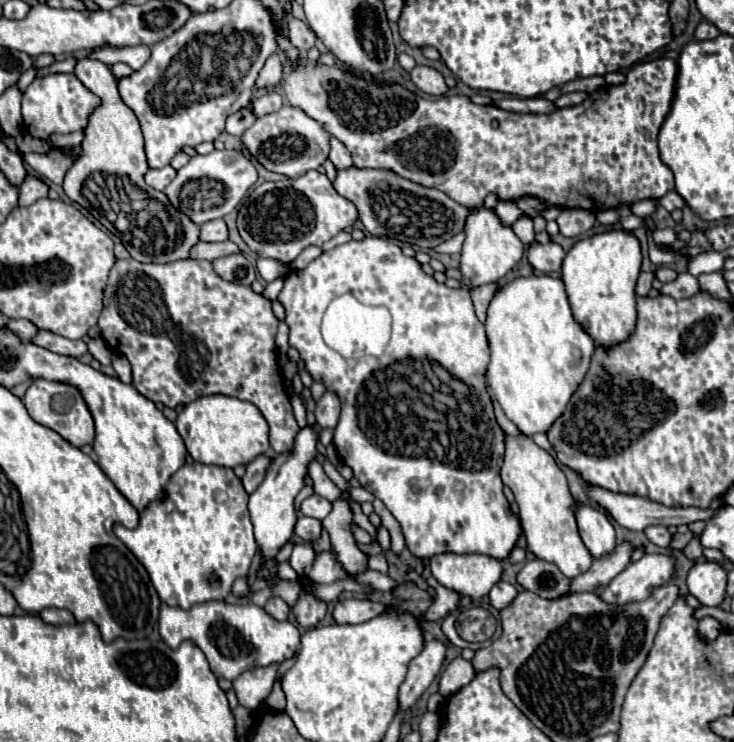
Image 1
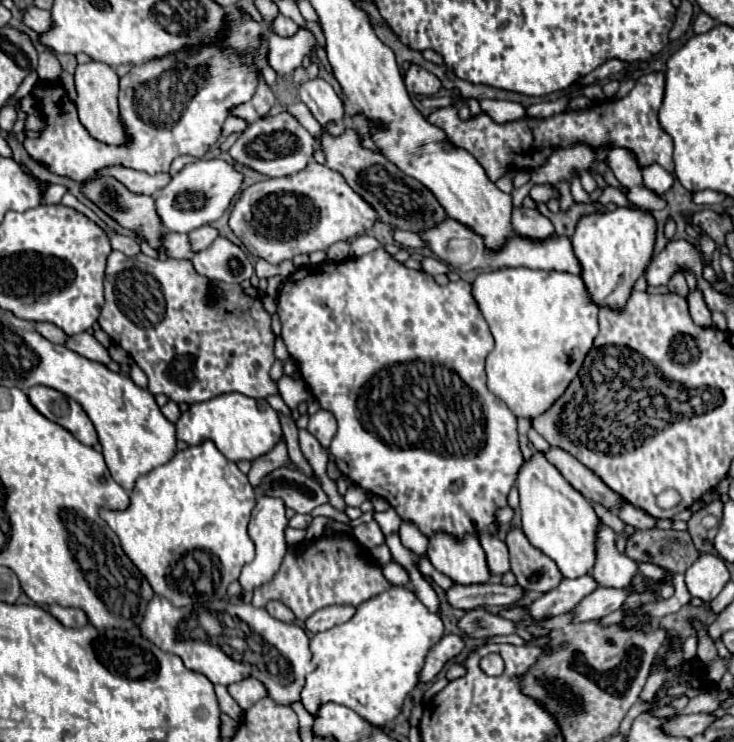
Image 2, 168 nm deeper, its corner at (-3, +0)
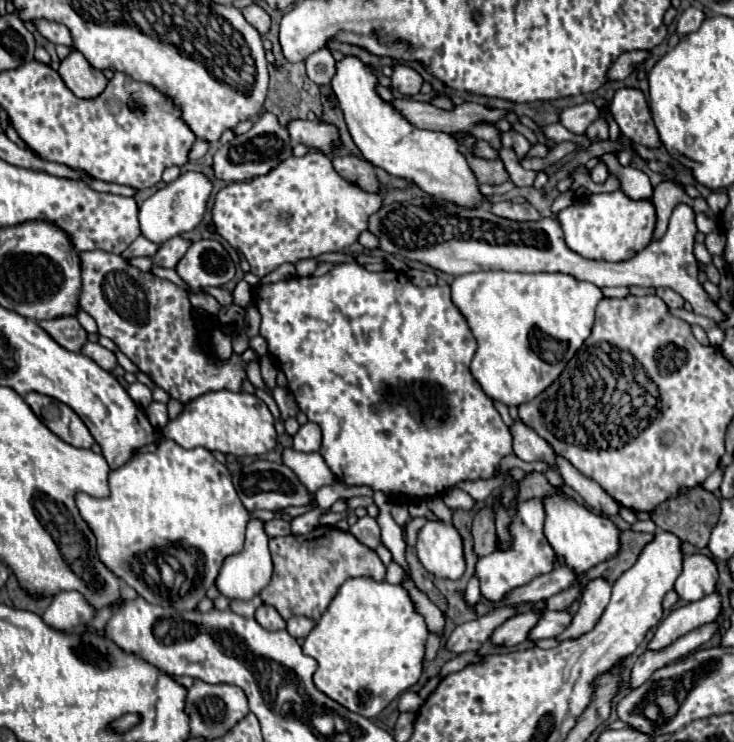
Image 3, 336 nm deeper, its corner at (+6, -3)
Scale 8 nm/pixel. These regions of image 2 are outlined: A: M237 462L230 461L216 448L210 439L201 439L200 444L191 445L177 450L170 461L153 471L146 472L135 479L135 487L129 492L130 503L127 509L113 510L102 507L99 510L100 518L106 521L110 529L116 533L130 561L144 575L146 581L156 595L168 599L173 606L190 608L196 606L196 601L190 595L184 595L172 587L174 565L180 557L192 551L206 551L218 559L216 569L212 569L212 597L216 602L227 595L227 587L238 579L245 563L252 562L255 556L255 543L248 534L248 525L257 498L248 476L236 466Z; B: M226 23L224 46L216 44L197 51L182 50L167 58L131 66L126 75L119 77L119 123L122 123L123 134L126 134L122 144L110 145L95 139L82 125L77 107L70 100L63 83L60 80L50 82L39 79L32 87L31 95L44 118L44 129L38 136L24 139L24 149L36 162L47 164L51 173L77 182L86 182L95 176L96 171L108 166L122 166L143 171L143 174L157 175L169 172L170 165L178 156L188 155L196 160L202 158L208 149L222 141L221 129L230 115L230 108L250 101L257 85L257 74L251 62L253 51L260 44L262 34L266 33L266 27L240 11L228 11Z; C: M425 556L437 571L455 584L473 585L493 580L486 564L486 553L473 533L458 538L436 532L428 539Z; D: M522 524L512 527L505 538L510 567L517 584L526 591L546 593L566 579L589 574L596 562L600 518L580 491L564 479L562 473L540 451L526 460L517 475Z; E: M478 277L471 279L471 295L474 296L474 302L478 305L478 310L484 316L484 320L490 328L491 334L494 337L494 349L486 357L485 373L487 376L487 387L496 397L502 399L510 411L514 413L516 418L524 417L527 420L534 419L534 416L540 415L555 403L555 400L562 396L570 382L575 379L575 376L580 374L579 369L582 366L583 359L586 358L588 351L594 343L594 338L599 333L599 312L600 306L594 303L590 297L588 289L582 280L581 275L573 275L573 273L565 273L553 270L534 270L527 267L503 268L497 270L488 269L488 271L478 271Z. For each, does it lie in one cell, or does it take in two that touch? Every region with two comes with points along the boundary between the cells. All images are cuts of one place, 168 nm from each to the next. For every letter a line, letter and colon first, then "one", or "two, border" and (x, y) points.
A: one
B: one
C: one
D: two, border (521, 527), (527, 540), (539, 548), (565, 577)
E: one

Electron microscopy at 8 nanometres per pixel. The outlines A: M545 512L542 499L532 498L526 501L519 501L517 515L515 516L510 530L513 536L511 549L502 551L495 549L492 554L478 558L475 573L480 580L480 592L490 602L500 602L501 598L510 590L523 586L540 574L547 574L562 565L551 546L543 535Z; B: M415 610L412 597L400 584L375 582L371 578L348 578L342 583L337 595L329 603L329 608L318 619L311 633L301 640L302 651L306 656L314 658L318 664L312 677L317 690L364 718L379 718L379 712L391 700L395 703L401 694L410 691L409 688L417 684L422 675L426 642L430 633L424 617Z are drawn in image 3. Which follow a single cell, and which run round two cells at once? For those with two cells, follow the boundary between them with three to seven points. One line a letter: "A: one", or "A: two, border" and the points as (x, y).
A: one
B: one

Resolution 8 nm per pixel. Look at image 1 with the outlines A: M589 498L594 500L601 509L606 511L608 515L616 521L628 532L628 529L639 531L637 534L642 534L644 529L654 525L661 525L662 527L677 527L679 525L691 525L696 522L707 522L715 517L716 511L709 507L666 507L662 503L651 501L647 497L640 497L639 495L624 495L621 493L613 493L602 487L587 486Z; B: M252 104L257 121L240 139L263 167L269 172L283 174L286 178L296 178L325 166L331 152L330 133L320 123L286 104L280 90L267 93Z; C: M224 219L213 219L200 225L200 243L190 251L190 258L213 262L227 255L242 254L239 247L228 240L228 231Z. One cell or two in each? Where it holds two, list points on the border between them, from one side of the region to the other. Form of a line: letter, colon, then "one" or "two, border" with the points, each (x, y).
A: one
B: two, border (285, 103), (276, 111), (257, 118)
C: two, border (227, 240), (213, 241), (200, 242)

